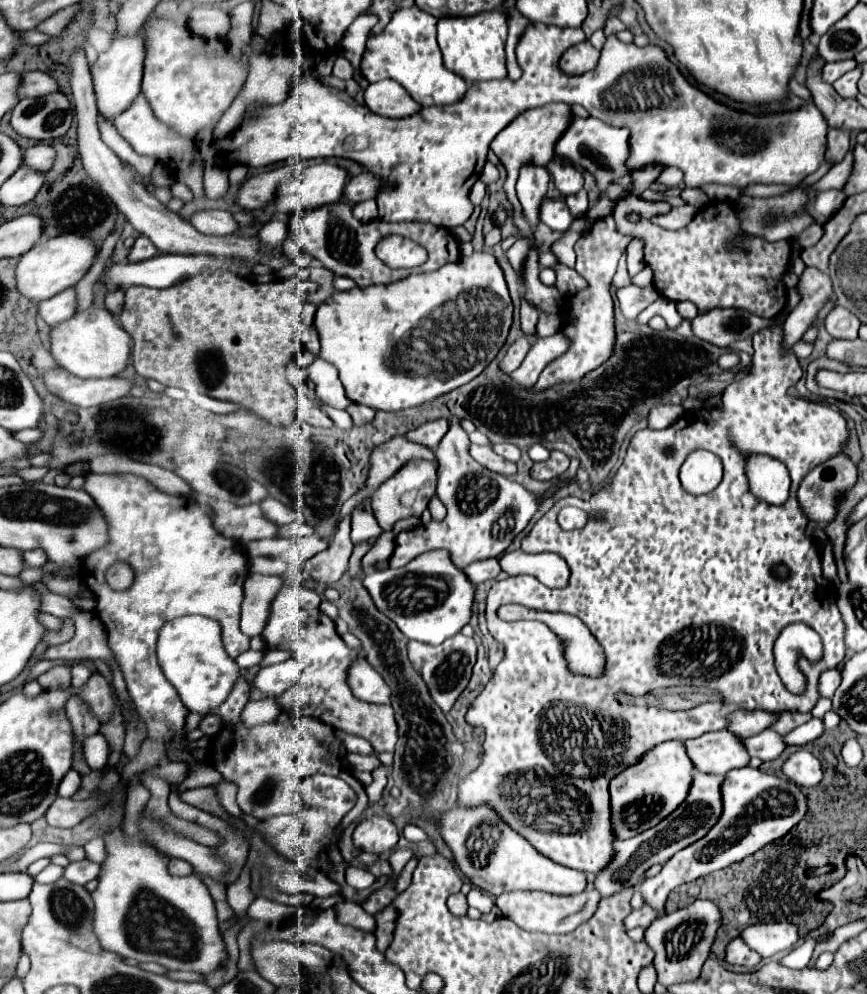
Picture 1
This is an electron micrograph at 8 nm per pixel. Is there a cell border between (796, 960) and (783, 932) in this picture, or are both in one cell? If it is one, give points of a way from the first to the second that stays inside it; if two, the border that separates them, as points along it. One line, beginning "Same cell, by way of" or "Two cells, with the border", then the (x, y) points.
Two cells, with the border (777, 958), (778, 956), (781, 956), (791, 951), (791, 949), (793, 949), (793, 947), (799, 944), (802, 940)

